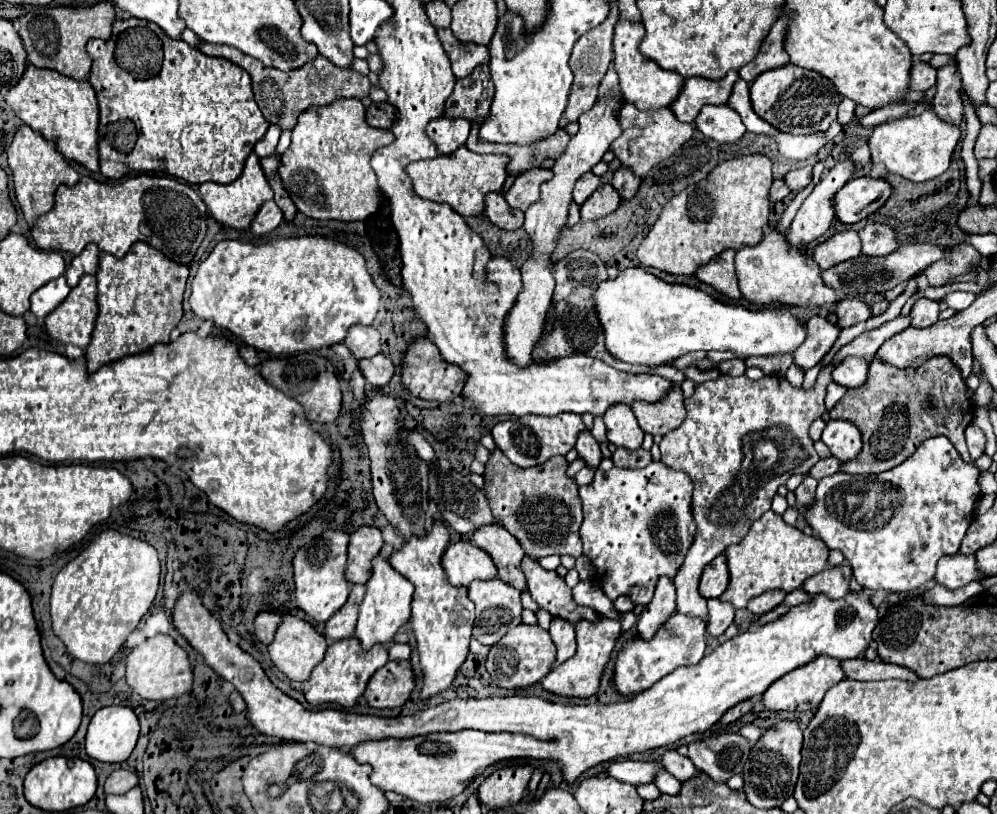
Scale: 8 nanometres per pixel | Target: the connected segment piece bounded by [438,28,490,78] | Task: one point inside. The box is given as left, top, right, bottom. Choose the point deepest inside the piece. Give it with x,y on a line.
465,57

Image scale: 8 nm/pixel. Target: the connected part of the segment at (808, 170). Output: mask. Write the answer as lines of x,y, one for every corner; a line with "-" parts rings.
812,166
796,168
796,170
788,172
784,180
786,180
786,184
788,184
788,188
792,192
798,192
798,190
802,190
802,188
806,188
810,184
810,180
812,180

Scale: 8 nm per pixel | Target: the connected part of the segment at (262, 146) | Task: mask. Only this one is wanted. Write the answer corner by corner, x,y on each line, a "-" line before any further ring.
270,126
270,130
268,130
268,136
264,136
264,140
260,140
260,142
254,146
254,154
256,154
258,158
264,158
264,156
270,156
270,154
274,154
274,150
276,150
276,144
278,144
278,138
280,138
280,132
278,132
278,128

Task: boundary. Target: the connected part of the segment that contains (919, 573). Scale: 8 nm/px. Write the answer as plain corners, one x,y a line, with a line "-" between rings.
934,436
928,442
920,444
920,448
906,462
902,462
900,466
896,466
892,470
880,472
876,476
850,476
850,474
844,474
844,472
836,472
832,476
820,480
818,490
816,490
816,502
804,512
804,518
808,520
812,530
818,532
820,540
824,540
828,548
836,548
844,554
844,558
850,562
850,566
854,570
854,578
858,580
860,586
864,586
866,590
886,590
886,592
892,592
892,594
908,594
912,590
922,588
924,584
928,584
934,578
936,564
942,556
952,556
952,554
958,552
960,542
962,542
962,538
964,538
964,534
966,534
966,530
968,530
968,526
974,518
974,504
980,496
978,476
980,476
980,470
974,464
966,464
946,436

